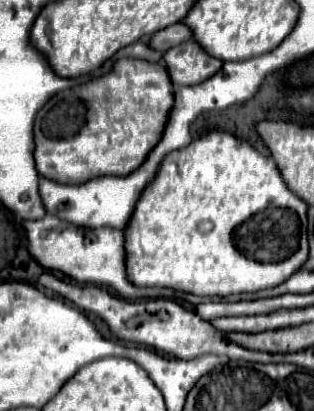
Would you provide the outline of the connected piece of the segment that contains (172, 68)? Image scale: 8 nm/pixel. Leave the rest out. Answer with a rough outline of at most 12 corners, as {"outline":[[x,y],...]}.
{"outline":[[196,42],[164,52],[174,86],[204,82],[222,68]]}

